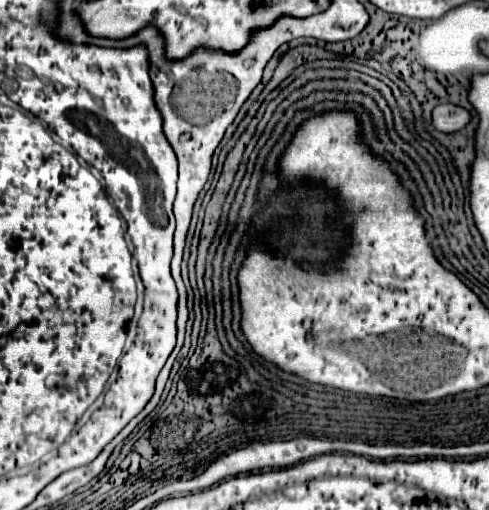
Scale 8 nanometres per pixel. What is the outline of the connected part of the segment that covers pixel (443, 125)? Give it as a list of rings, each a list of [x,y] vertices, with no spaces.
[[[439,105],[433,109],[433,127],[443,133],[453,133],[469,123],[471,115],[457,105]]]

